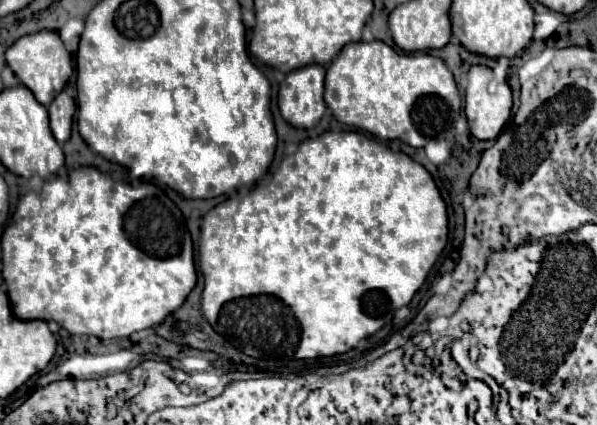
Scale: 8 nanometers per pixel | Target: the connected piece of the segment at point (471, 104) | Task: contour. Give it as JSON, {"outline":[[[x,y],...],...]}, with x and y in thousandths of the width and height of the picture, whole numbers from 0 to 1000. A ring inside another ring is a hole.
{"outline":[[[794,153],[784,167],[784,205],[777,224],[777,266],[787,289],[787,308],[797,327],[831,327],[854,275],[858,214],[848,191],[831,191],[827,167],[814,153]]]}

